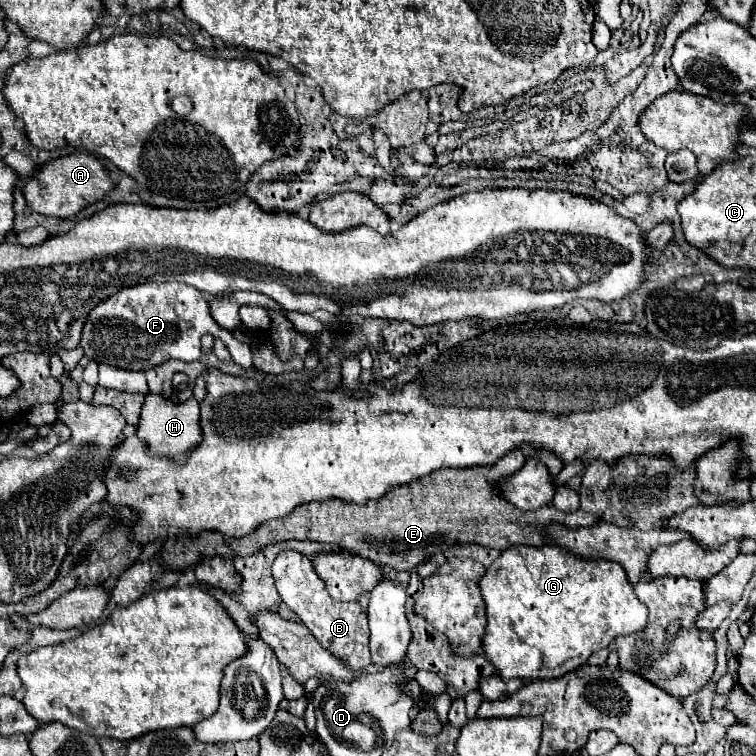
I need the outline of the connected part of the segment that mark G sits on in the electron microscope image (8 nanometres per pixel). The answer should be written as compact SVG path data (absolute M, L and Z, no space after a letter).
M552 543L544 547L516 545L502 551L480 579L480 589L488 607L488 627L482 639L482 649L502 679L524 677L532 681L562 677L584 665L592 653L608 647L618 635L642 631L648 617L646 605L636 597L620 563L606 559L578 559Z

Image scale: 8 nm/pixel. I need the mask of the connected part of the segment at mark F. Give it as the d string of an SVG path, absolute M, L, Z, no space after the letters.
M174 281L140 283L120 289L90 311L90 317L82 327L80 349L90 361L106 363L120 369L142 371L156 367L168 359L198 361L202 355L200 337L204 333L220 337L228 345L230 355L238 365L242 365L244 369L252 365L250 345L234 339L230 331L218 327L218 323L210 317L210 307L204 295L198 293L198 289L190 289L190 285Z

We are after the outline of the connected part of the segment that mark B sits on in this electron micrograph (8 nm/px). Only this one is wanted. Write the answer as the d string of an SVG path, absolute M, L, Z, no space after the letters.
M282 551L272 567L278 593L290 611L312 631L312 635L334 655L342 657L350 669L366 669L370 665L368 651L368 619L358 601L334 601L316 575L308 557L296 551Z

